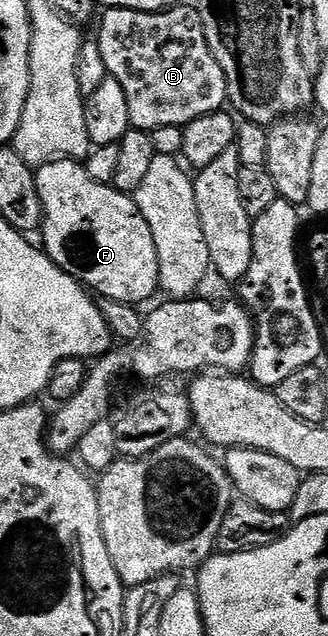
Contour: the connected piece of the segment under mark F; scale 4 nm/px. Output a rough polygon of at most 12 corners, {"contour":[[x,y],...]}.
{"contour":[[70,157],[35,170],[42,248],[140,307],[158,247],[129,194]]}

